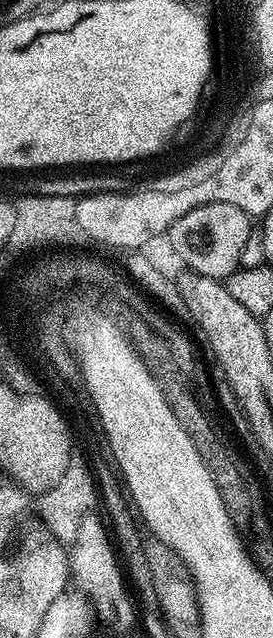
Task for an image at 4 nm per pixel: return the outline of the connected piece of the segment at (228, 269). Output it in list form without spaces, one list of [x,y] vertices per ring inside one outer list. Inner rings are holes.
[[[214,202],[201,208],[193,208],[193,212],[185,212],[185,216],[181,216],[171,225],[169,239],[171,238],[176,256],[184,262],[187,270],[201,276],[225,280],[240,269],[241,254],[253,231],[251,222],[252,215],[241,212],[241,208],[233,208],[233,204]]]

